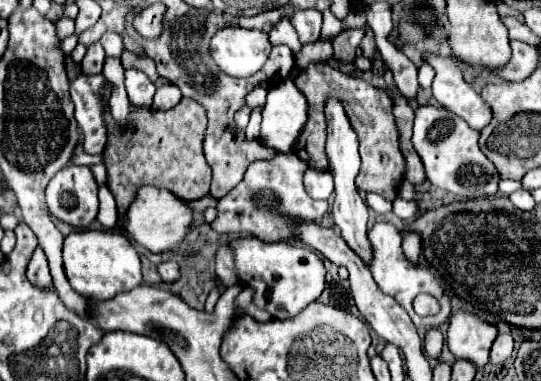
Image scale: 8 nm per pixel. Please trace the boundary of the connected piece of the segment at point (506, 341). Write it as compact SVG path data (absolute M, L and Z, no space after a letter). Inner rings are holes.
M499 333L493 347L491 347L491 363L501 365L505 363L513 353L513 337L511 333Z

